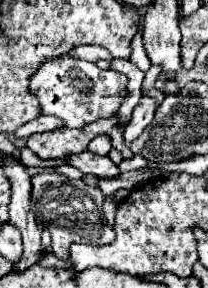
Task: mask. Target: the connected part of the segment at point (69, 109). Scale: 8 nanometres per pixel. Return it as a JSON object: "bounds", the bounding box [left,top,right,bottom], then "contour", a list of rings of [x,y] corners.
{"bounds":[30,55,128,127],"contour":[[[62,55],[58,59],[46,61],[38,73],[30,79],[30,89],[40,101],[42,115],[54,115],[60,117],[66,127],[84,127],[96,119],[112,117],[126,95],[126,83],[128,79],[112,69],[102,71],[96,63],[74,59],[70,55]]]}

